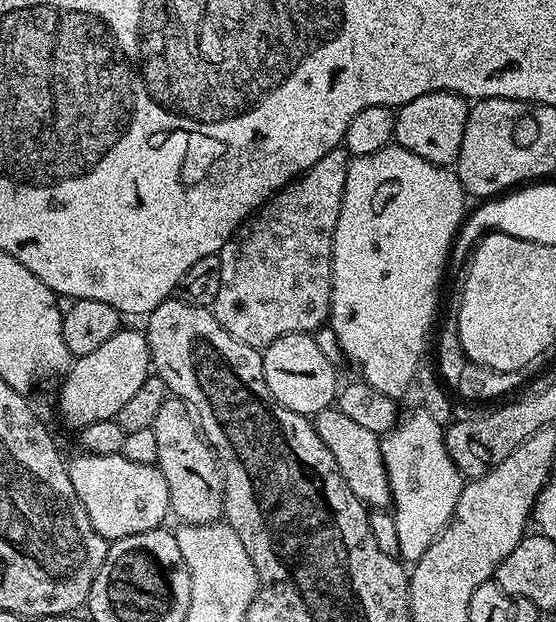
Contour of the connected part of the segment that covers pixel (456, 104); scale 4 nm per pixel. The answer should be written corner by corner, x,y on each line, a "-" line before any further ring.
438,91
418,95
418,99
410,99
410,103
395,110
395,144
406,147
406,151
414,151
414,155
435,165
455,166
462,147
462,135
466,131
469,108
469,102
457,93

